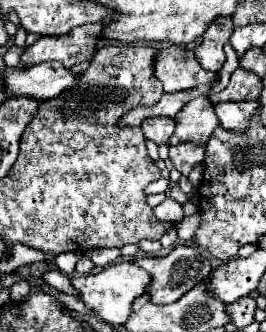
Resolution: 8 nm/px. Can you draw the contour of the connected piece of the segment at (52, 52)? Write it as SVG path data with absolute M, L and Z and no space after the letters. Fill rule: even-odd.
M99 23L95 25L83 25L83 27L75 27L65 35L43 35L41 39L37 39L33 45L27 45L21 53L21 65L29 67L35 63L43 63L43 61L59 61L63 67L73 67L77 63L83 63L85 59L91 61L93 53L95 53L95 35L99 35Z

